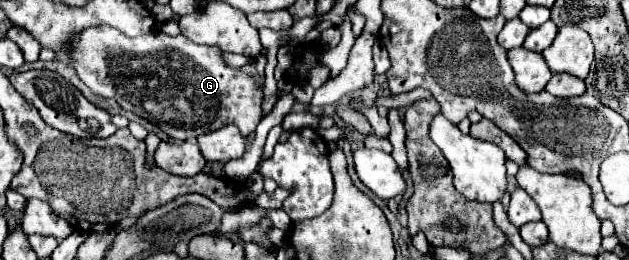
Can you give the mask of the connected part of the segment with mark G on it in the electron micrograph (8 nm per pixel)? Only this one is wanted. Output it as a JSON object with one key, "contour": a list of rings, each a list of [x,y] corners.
{"contour":[[[91,27],[81,33],[69,57],[81,81],[95,95],[115,99],[123,109],[157,125],[171,139],[185,141],[189,137],[199,137],[215,129],[221,129],[229,123],[237,125],[241,135],[247,137],[251,131],[255,131],[257,123],[261,121],[263,91],[251,75],[243,73],[241,69],[227,67],[221,59],[219,47],[197,45],[183,35],[169,37],[163,31],[155,31],[143,37],[127,37],[113,27]]]}

